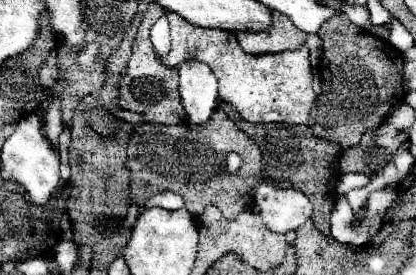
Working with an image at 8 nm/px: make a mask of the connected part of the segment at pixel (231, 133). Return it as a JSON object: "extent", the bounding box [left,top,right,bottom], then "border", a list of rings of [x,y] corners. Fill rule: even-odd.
{"extent":[126,109,262,219],"border":[[[216,109],[204,125],[196,127],[190,123],[140,123],[132,131],[128,143],[126,167],[130,171],[130,205],[144,207],[148,197],[162,191],[174,191],[186,199],[186,209],[196,217],[208,203],[216,205],[228,219],[236,217],[252,201],[252,187],[262,181],[260,161],[260,147],[240,131],[222,109]],[[230,151],[242,157],[242,167],[234,175],[224,169],[224,159]]]}

